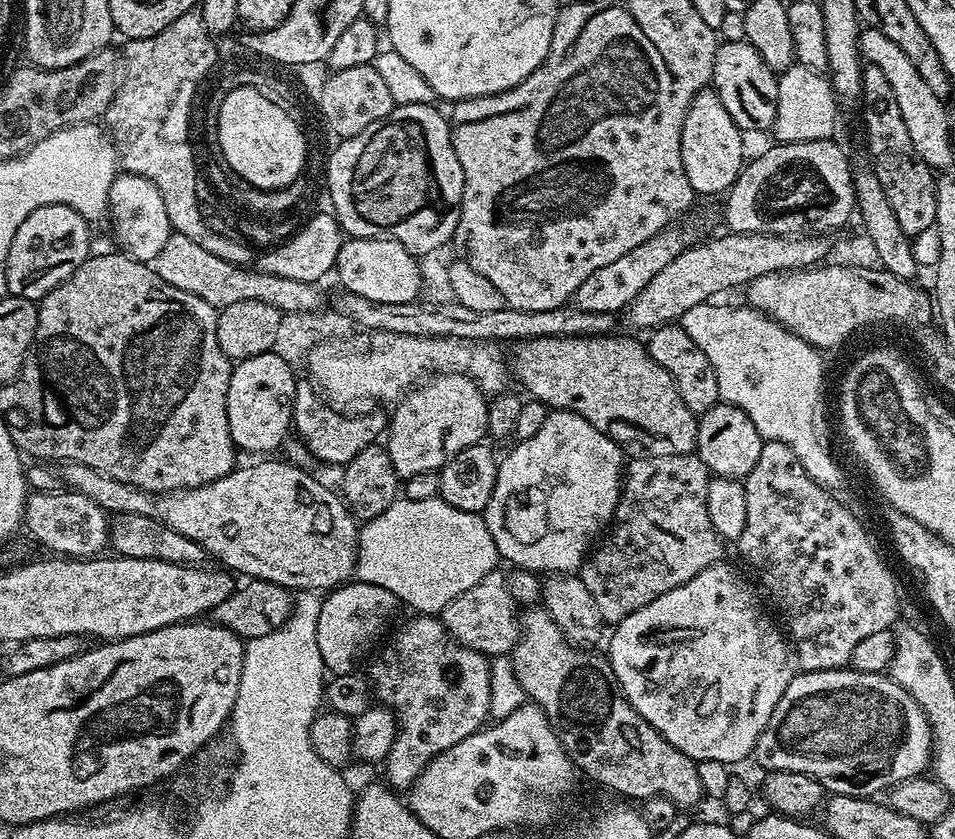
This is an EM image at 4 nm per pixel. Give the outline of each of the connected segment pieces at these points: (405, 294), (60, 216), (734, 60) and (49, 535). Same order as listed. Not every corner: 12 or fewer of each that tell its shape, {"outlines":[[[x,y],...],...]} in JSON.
{"outlines":[[[348,238],[334,276],[370,302],[410,304],[417,257],[393,240]],[[38,206],[14,234],[8,295],[43,300],[88,261],[89,217]],[[743,38],[714,54],[711,87],[741,132],[766,133],[777,73]],[[71,490],[31,493],[25,529],[66,558],[110,540],[104,508]]]}

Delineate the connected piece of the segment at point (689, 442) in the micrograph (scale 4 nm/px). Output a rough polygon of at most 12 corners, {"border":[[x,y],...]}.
{"border":[[628,336],[530,338],[533,400],[629,457],[686,456],[698,417]]}

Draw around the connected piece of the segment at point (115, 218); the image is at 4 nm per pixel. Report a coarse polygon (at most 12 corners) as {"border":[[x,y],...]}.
{"border":[[119,173],[108,195],[119,249],[154,262],[172,235],[156,184]]}

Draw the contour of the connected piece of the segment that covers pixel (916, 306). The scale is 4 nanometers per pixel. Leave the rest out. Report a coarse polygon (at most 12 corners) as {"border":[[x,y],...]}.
{"border":[[813,266],[746,286],[817,350],[867,324],[932,324],[934,300],[884,268]]}

